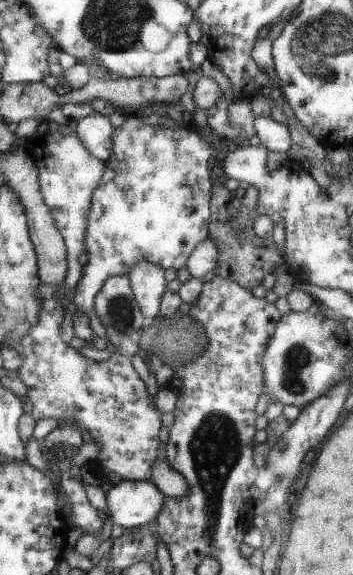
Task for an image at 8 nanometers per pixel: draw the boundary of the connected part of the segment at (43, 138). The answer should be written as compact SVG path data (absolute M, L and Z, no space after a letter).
M40 121L32 135L26 139L24 147L29 151L37 167L37 183L43 197L43 203L47 205L55 227L59 235L63 237L66 248L65 277L61 284L72 292L80 281L79 269L71 269L71 263L77 263L77 255L81 255L81 241L87 234L87 214L91 209L91 194L99 185L103 177L105 165L103 161L95 158L78 139L76 131L70 124L60 125L53 121Z

